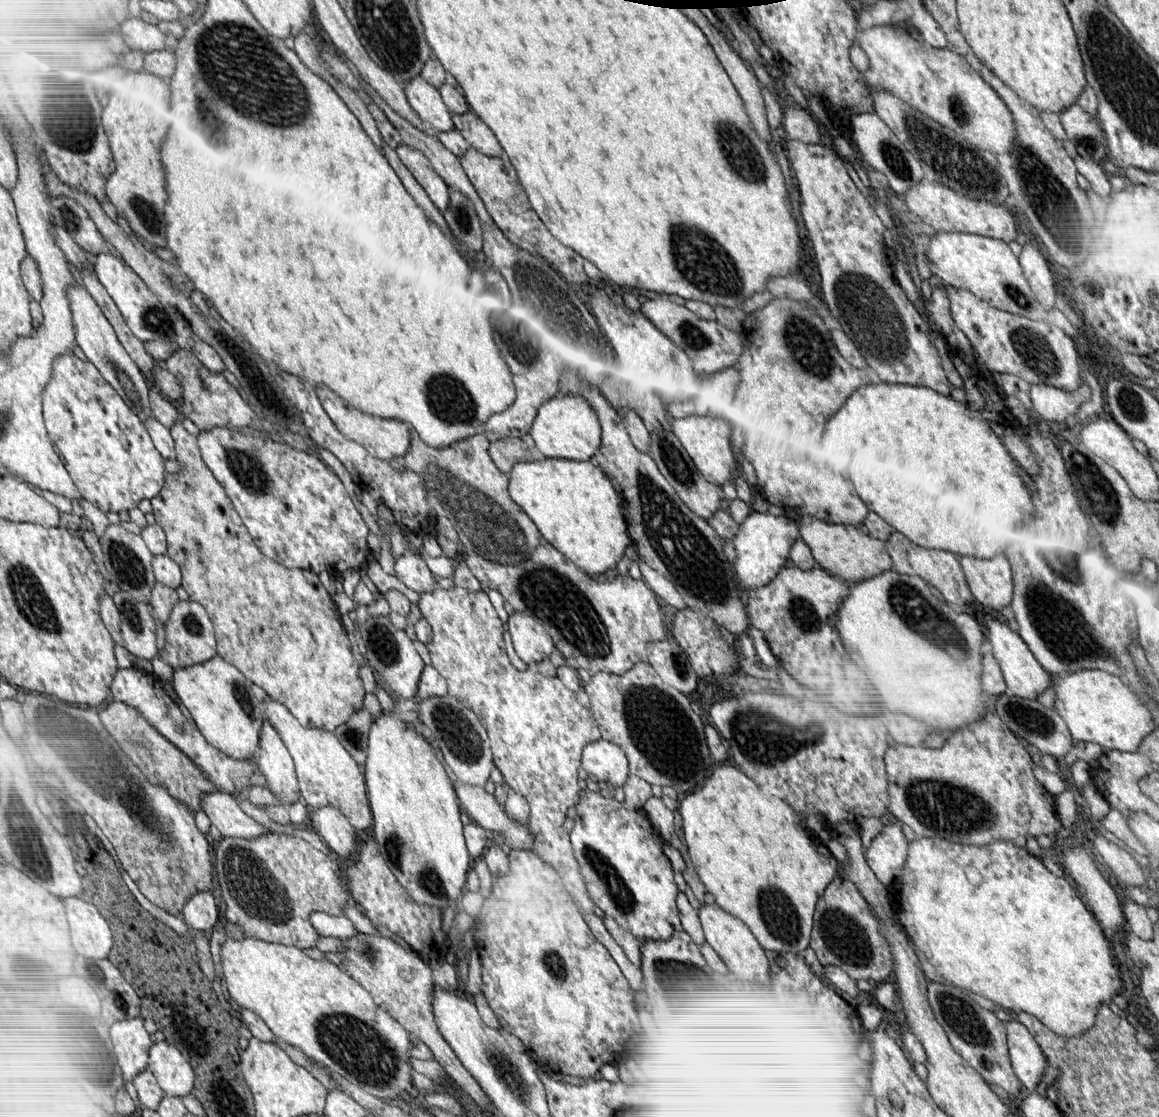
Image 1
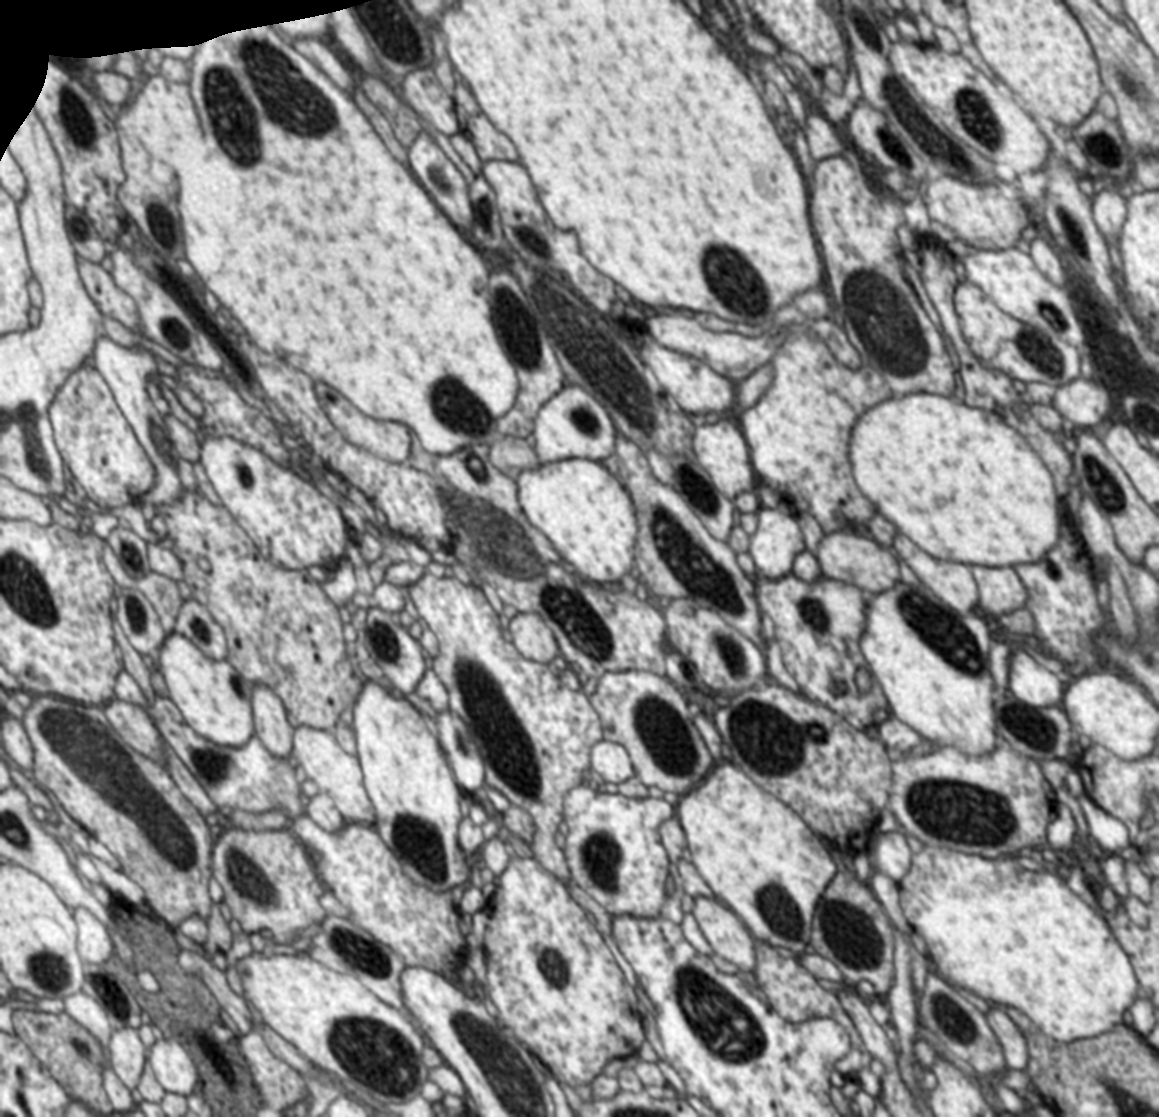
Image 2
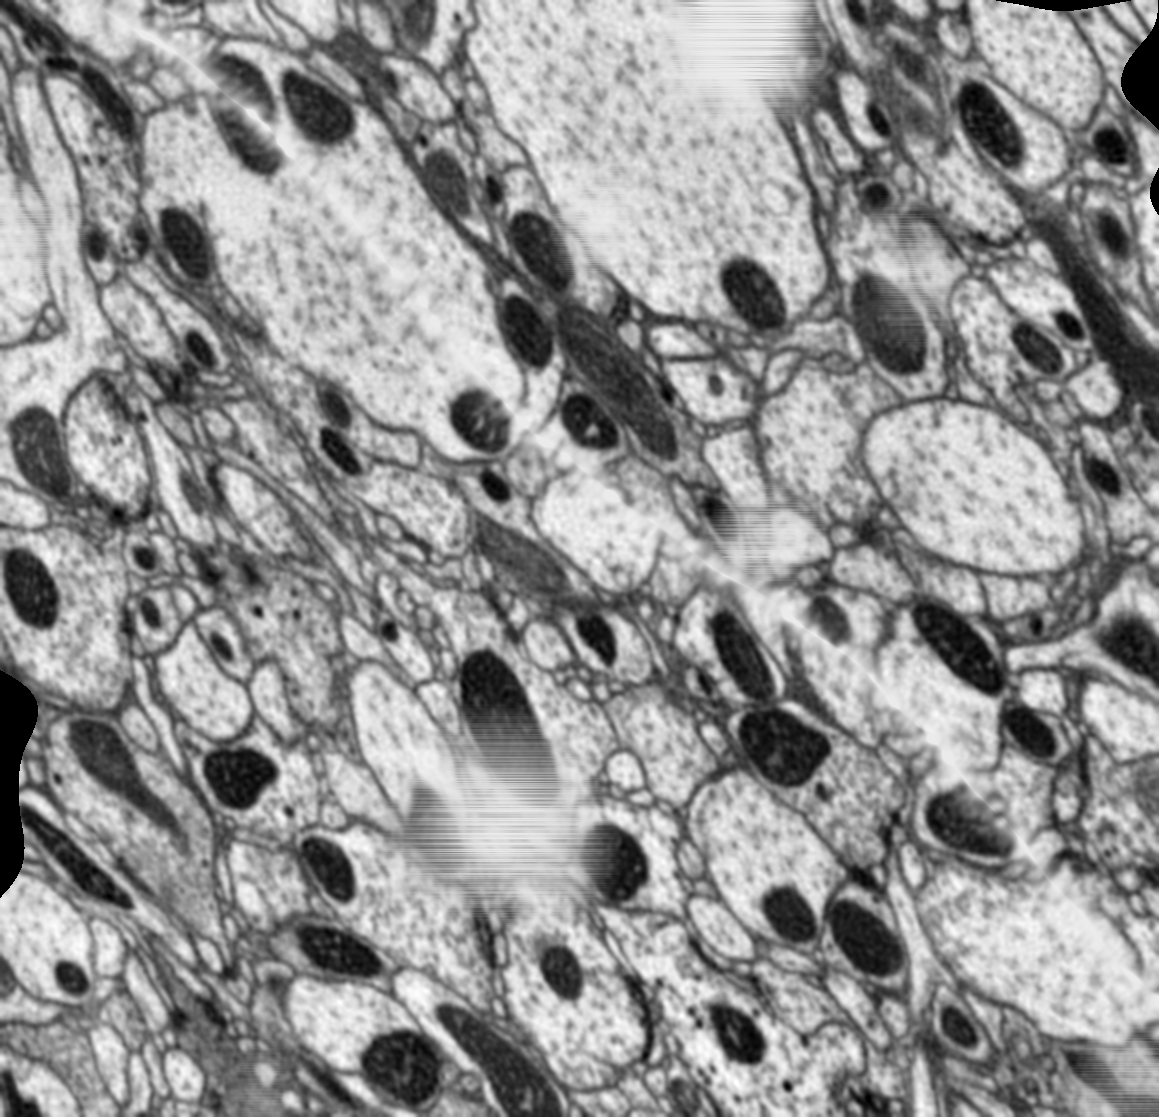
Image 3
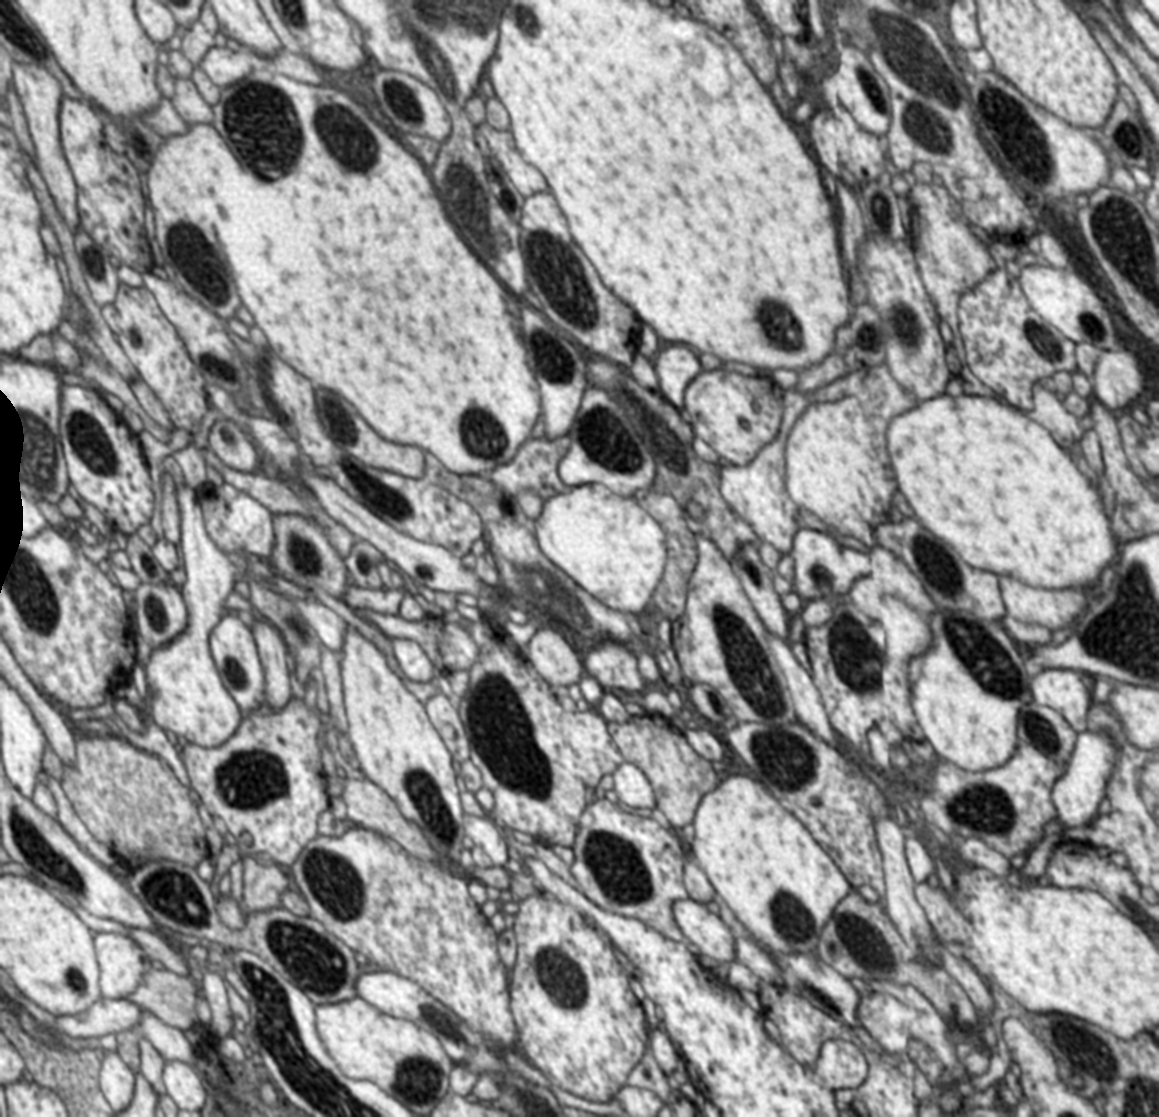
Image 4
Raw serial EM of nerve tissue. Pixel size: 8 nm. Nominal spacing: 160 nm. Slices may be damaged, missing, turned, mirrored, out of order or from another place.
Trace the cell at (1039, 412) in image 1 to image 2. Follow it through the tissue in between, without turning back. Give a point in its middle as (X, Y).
(1083, 401)

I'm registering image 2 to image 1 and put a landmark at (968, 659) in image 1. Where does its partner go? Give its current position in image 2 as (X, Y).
(962, 656)

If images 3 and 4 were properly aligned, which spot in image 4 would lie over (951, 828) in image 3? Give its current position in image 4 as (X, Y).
(945, 812)

